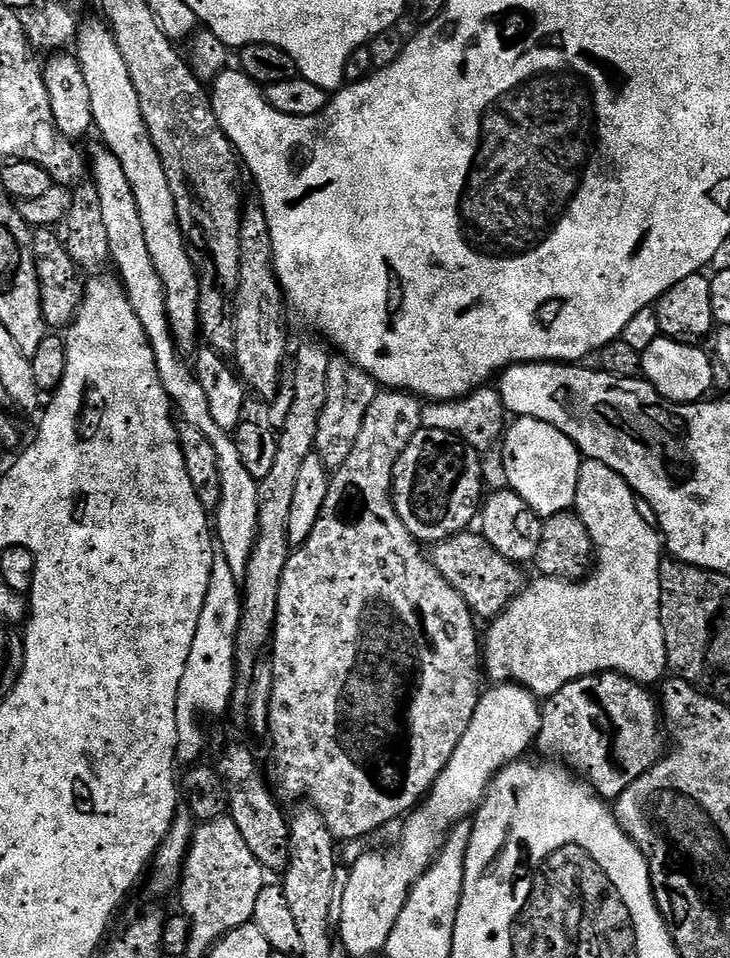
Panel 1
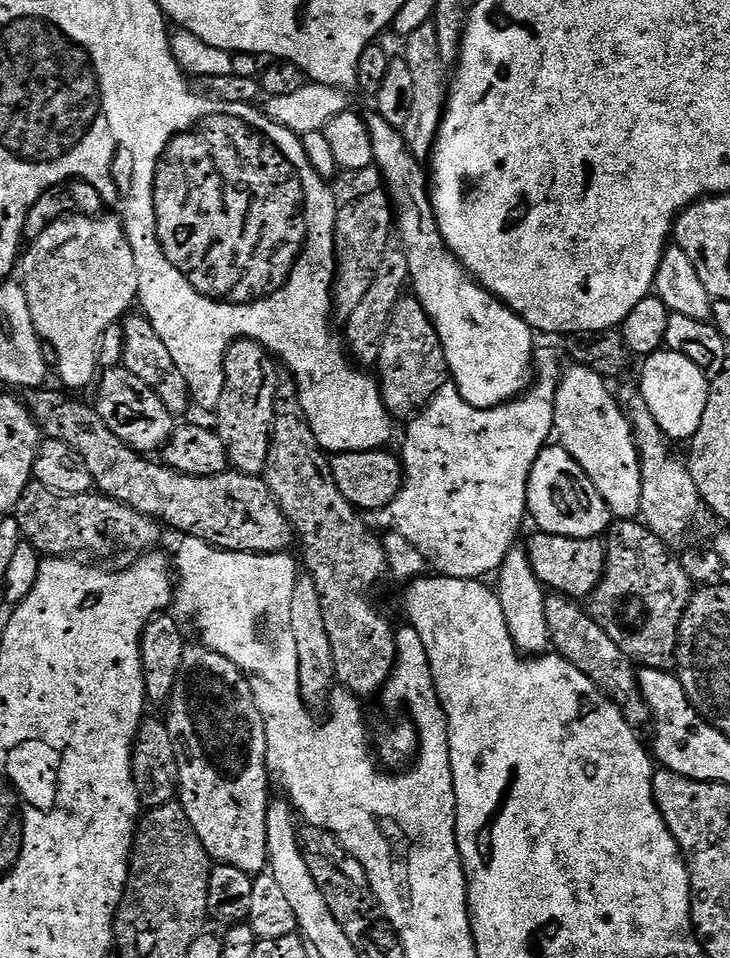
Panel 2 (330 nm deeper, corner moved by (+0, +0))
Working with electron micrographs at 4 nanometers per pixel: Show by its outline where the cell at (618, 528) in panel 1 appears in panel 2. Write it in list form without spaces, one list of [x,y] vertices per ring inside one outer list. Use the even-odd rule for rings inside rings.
[[[582,363],[563,369],[556,390],[554,408],[555,435],[559,443],[582,466],[600,496],[608,503],[616,518],[636,518],[640,515],[642,498],[642,452],[636,449],[632,428],[624,417],[618,401],[608,389],[609,381]]]

